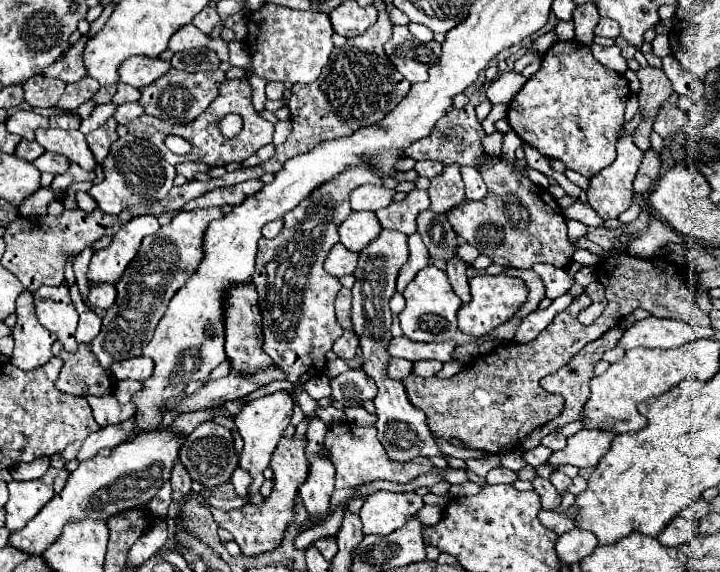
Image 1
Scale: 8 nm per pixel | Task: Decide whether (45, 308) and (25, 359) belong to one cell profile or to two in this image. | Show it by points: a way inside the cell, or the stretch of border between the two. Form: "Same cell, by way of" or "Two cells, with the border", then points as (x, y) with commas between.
Two cells, with the border (33, 294), (35, 312), (38, 321), (46, 329), (48, 329), (48, 331), (54, 333), (54, 335), (56, 335), (57, 337), (57, 340)

